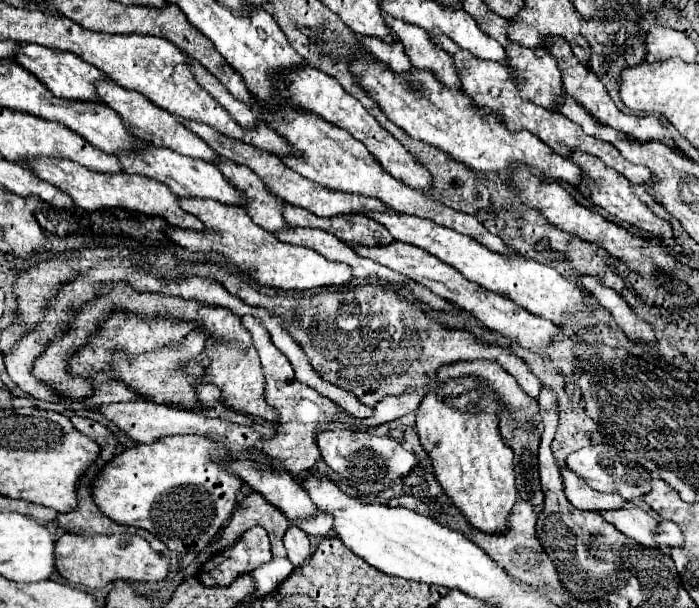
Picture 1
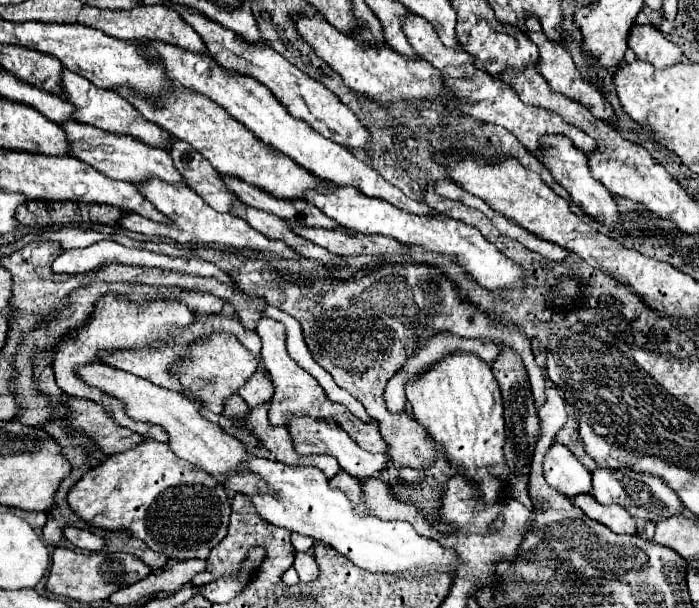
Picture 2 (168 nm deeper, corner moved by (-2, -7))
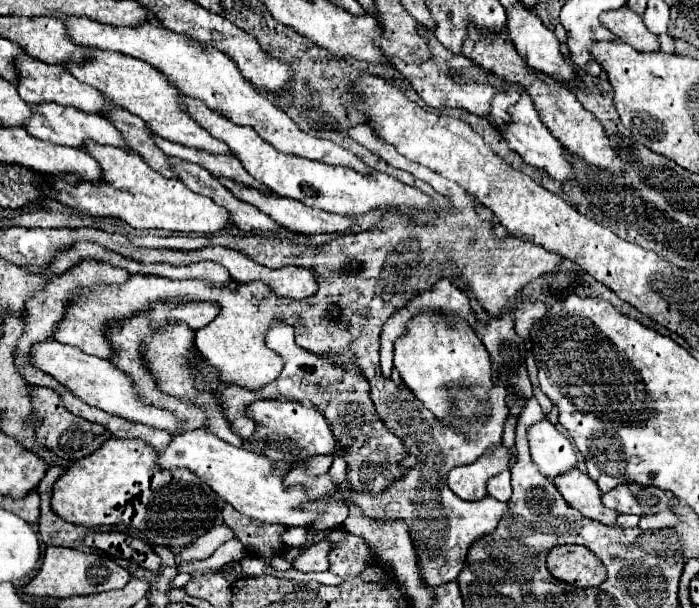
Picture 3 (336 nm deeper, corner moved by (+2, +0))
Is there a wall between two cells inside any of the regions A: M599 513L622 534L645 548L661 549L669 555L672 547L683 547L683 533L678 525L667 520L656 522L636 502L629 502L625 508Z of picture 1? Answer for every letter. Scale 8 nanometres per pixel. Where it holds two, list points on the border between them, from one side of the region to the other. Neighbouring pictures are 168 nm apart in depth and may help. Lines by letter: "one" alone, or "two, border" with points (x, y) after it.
A: two, border (659, 523), (654, 540), (661, 546), (669, 545), (671, 547)

